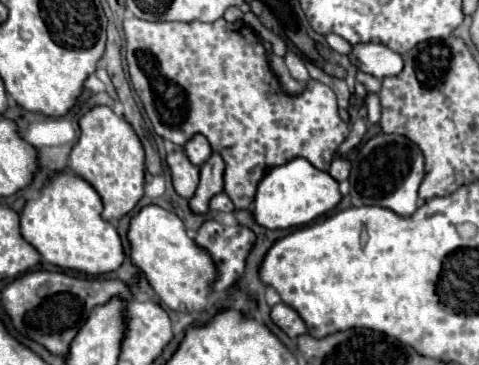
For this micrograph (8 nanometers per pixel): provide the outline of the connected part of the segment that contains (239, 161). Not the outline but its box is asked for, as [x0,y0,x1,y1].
[124,17,348,209]

